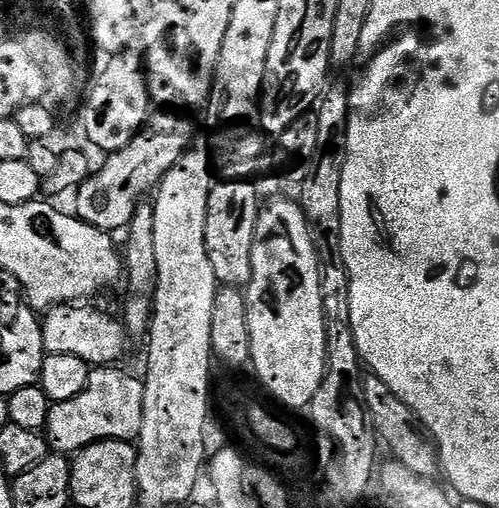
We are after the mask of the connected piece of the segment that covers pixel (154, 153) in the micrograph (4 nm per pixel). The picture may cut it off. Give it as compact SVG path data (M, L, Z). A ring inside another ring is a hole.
M158 112L152 113L147 119L146 127L139 131L139 135L129 143L125 148L121 148L117 152L106 155L102 160L103 167L96 169L91 177L86 178L81 185L74 191L75 207L74 213L85 224L89 224L98 230L108 232L126 231L127 226L133 220L133 212L140 201L146 199L158 187L159 181L165 176L165 172L169 172L169 168L173 168L173 164L177 164L177 160L181 160L181 156L185 151L191 149L195 130L191 127L191 122L187 118L182 118L179 112Z

